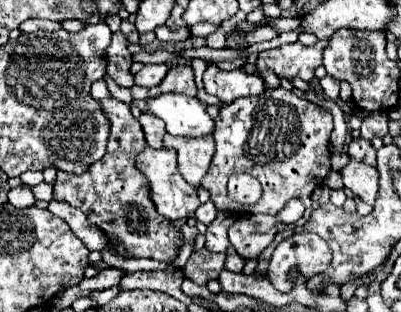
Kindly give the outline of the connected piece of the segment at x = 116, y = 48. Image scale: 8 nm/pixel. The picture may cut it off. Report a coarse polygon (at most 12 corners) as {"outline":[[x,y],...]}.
{"outline":[[122,31],[114,33],[106,49],[106,71],[122,85],[132,87],[132,55]]}

